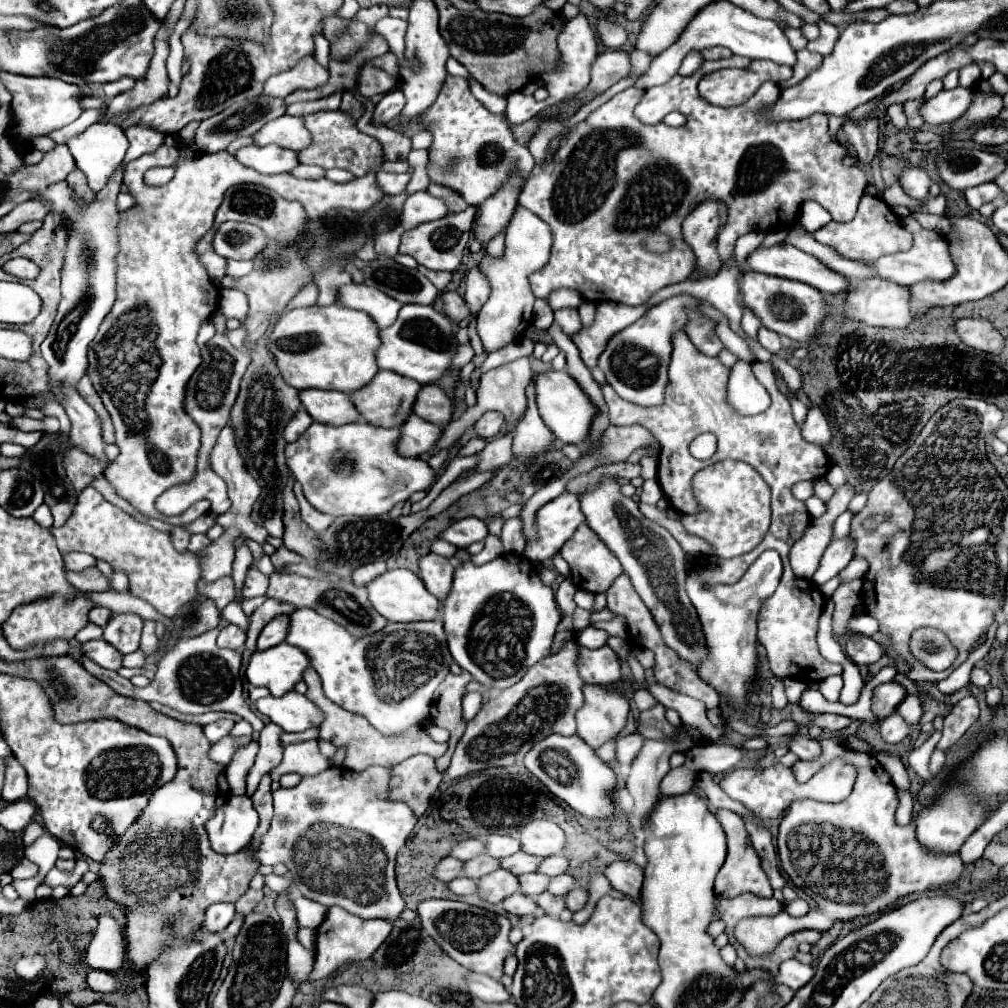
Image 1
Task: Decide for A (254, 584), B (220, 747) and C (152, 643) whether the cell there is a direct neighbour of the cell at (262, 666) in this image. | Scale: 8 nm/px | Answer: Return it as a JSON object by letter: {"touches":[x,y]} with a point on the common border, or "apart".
{"A":"apart","B":"apart","C":"apart"}

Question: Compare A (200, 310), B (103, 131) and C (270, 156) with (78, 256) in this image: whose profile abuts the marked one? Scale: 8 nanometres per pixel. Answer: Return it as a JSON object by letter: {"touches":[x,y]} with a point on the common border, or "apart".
{"A":{"touches":[115,293]},"B":{"touches":[108,179]},"C":"apart"}

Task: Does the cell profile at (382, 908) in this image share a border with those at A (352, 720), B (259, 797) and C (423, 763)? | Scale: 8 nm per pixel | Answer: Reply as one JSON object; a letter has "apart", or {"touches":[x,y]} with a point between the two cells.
{"A":{"touches":[366,768]},"B":{"touches":[272,816]},"C":{"touches":[404,802]}}

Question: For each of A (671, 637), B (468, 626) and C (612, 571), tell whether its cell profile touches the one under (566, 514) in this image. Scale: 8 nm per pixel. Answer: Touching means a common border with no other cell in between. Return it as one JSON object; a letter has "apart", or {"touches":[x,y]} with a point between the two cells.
{"A":{"touches":[582,510]},"B":{"touches":[530,559]},"C":{"touches":[572,535]}}

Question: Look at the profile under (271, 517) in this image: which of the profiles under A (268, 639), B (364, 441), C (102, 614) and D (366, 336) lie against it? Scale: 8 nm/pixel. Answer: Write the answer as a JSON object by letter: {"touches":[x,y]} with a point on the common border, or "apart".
{"A":"apart","B":{"touches":[285,458]},"C":"apart","D":{"touches":[276,359]}}

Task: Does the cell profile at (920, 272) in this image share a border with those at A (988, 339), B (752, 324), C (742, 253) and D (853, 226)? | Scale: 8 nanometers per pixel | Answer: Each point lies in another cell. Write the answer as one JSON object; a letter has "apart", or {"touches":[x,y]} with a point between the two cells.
{"A":"apart","B":"apart","C":"apart","D":{"touches":[896,252]}}

